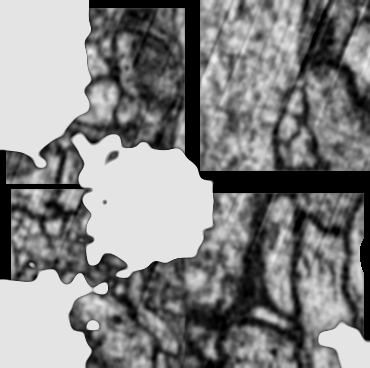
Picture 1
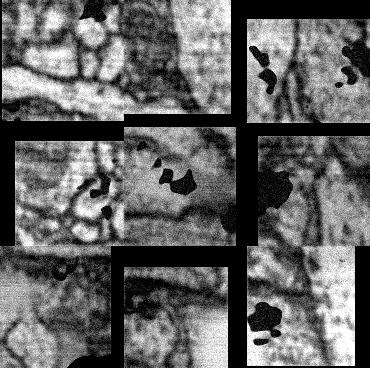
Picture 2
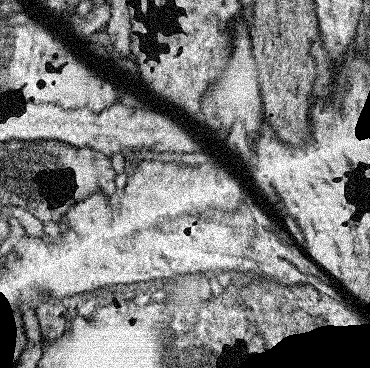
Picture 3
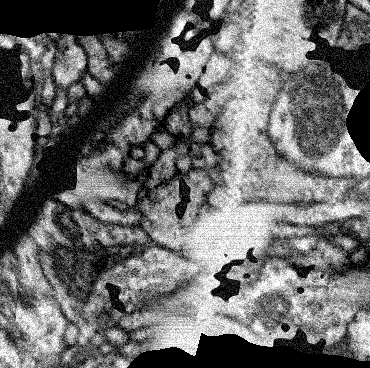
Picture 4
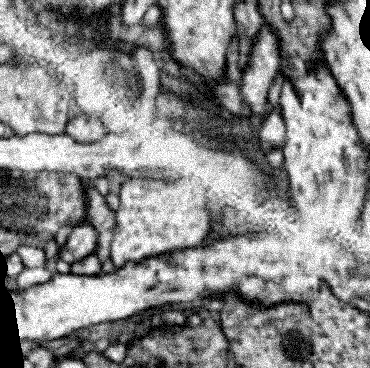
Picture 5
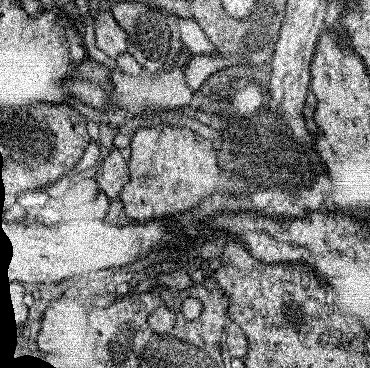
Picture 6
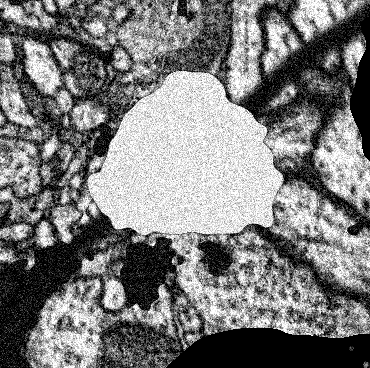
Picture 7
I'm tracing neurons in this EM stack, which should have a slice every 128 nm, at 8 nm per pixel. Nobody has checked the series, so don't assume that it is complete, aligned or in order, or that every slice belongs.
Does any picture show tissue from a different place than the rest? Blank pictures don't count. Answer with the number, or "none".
4

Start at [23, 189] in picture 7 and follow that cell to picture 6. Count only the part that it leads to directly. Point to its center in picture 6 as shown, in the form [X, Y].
[24, 146]

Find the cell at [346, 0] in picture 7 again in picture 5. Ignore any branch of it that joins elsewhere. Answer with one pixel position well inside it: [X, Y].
[366, 55]

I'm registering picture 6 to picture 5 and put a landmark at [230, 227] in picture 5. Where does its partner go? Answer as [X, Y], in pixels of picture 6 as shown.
[239, 193]

